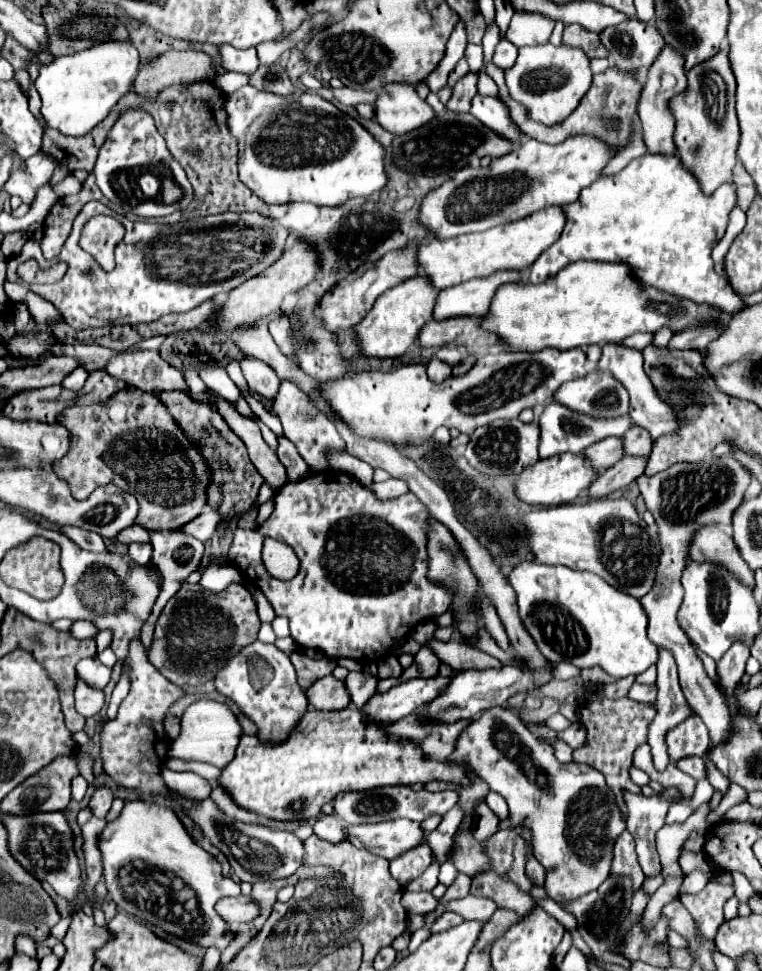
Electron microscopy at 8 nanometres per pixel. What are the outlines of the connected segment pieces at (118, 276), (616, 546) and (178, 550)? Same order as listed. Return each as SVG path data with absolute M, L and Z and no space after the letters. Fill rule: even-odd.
M90 201L74 220L68 248L60 254L68 264L66 276L56 284L32 286L38 296L60 310L66 324L74 330L106 326L110 322L142 324L154 322L164 314L188 312L204 300L214 298L216 294L228 294L248 278L262 274L280 258L288 238L288 228L258 212L224 212L192 218L174 226L132 222L114 214L119 221L123 219L126 234L115 248L115 269L106 273L78 246L78 238L87 221L86 216L81 215L101 214L102 208L106 208L104 214L112 214L102 202Z
M596 498L578 504L564 504L526 514L530 544L540 564L562 564L572 570L586 570L604 578L624 594L642 598L652 590L660 558L658 536L638 516L632 502L620 498Z
M150 532L150 544L154 548L152 562L158 566L158 570L162 574L162 592L160 592L160 596L158 596L154 608L152 608L152 616L148 618L148 624L144 624L144 630L142 630L142 644L146 646L146 650L148 650L150 642L152 642L154 624L156 624L156 620L158 620L164 604L180 590L180 586L188 578L188 574L199 569L200 561L204 555L204 546L202 546L200 540L190 538L186 534L180 534L180 532Z

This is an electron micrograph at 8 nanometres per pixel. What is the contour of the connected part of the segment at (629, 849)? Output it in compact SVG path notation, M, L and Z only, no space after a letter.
M624 832L616 846L614 846L614 862L612 862L612 872L614 874L628 874L634 880L634 890L640 888L644 882L644 874L640 874L640 864L636 858L634 850L634 838L630 832Z

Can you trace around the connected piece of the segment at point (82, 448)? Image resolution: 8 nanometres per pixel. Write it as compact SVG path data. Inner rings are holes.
M126 388L112 396L106 404L66 408L60 414L58 422L72 432L72 448L60 462L54 464L54 472L70 484L72 496L76 496L76 500L86 500L98 486L114 482L124 492L136 496L136 500L140 502L136 524L144 526L146 530L176 530L196 518L206 506L206 488L210 484L206 462L198 454L198 450L184 438L174 418L154 398L154 394Z

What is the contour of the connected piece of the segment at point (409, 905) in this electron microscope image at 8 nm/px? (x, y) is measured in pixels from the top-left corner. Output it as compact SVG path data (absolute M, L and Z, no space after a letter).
M404 892L402 906L408 914L428 914L438 906L438 900L430 892Z

